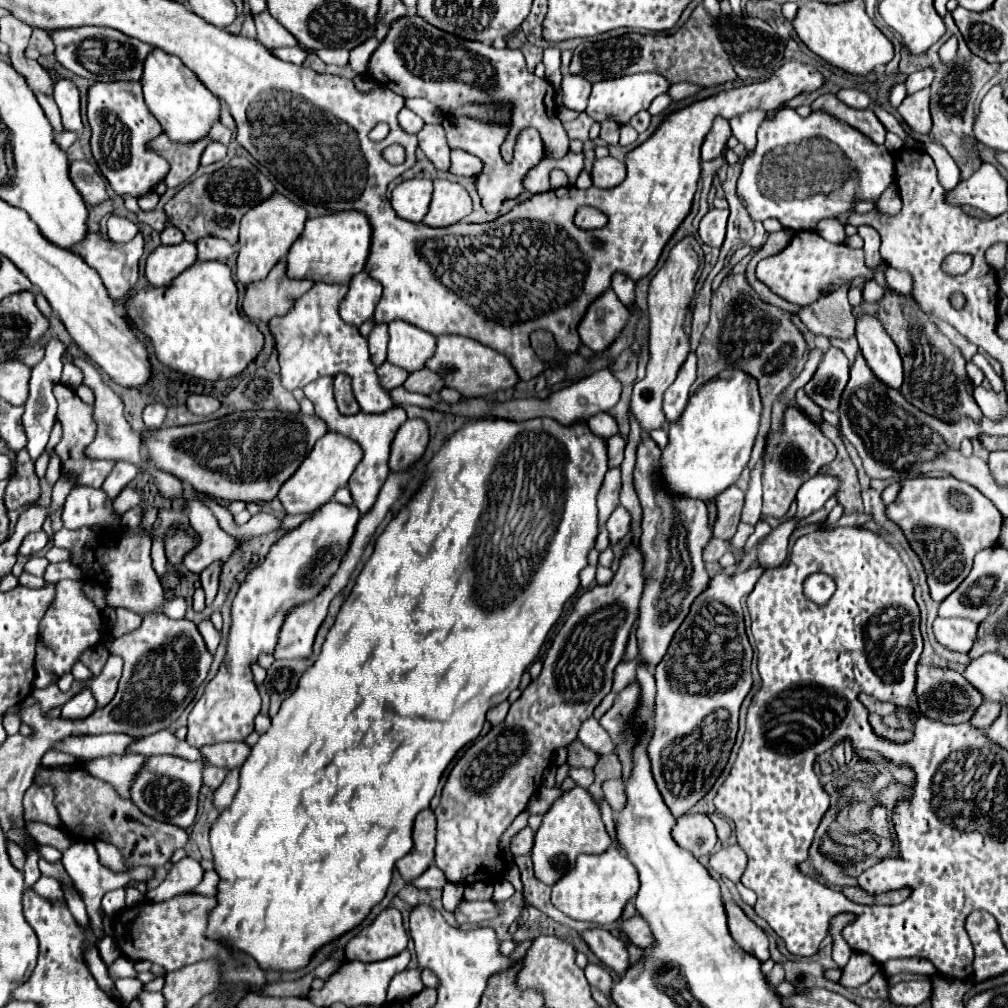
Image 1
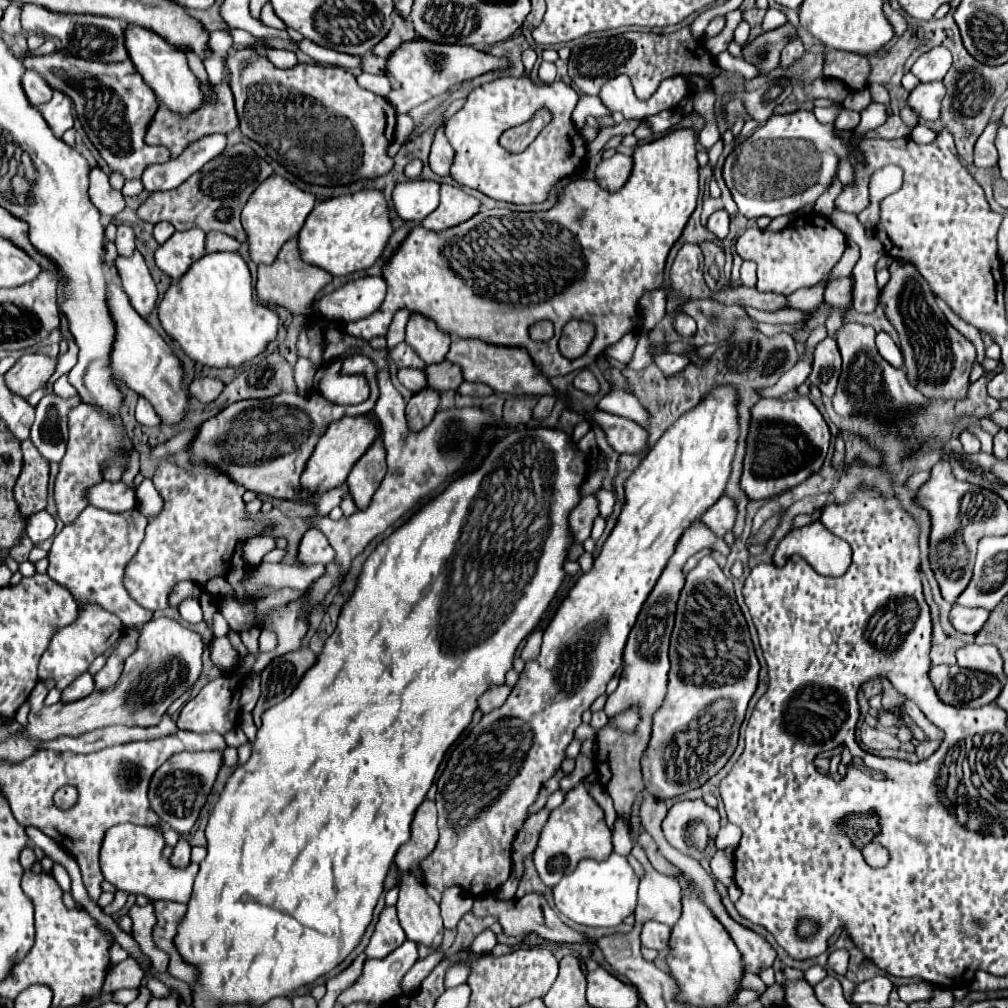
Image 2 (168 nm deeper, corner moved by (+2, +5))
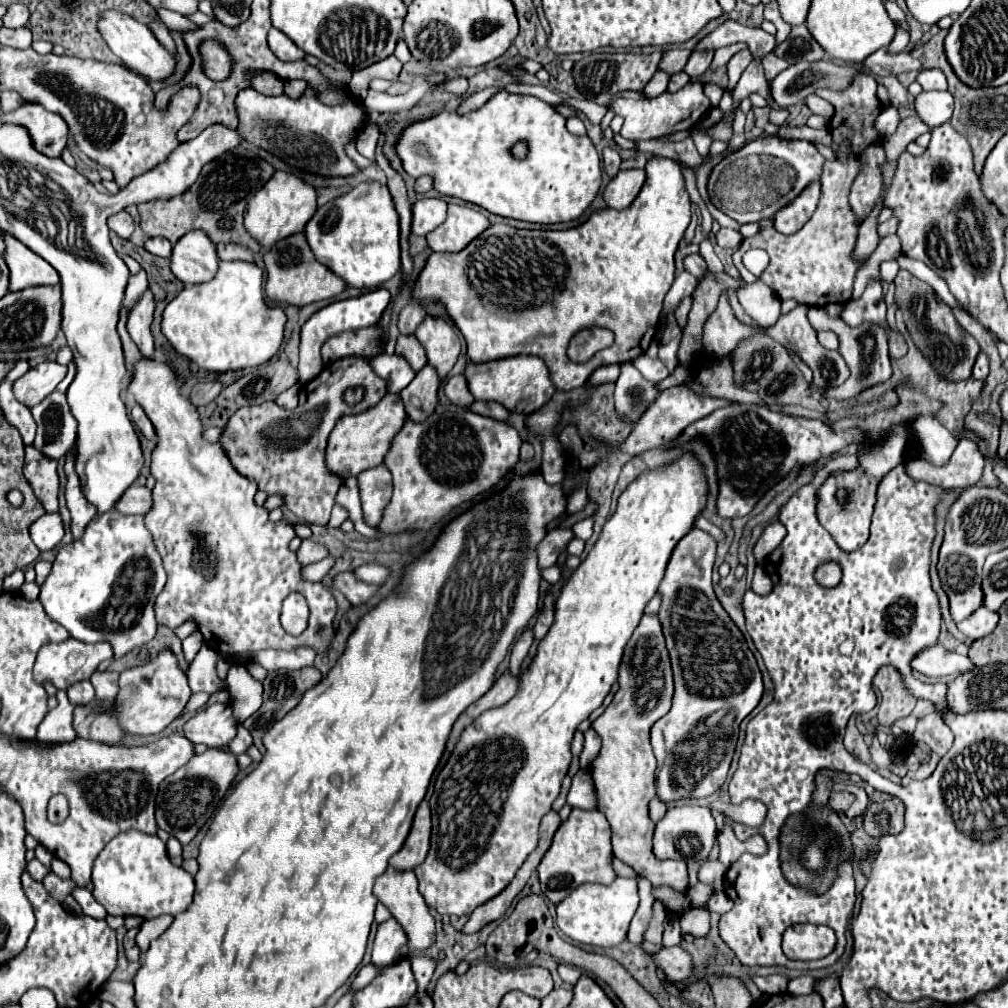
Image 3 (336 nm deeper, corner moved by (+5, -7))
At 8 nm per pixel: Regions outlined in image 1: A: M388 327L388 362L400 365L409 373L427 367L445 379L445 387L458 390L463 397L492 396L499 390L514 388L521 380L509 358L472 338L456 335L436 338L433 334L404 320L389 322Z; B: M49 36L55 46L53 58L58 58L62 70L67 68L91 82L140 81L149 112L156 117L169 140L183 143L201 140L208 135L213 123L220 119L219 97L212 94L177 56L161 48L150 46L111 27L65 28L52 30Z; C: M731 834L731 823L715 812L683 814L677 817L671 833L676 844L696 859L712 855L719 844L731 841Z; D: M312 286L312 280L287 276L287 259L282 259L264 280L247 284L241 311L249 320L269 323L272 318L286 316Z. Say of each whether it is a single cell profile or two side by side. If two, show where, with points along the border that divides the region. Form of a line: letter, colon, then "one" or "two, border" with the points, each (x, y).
A: two, border (437, 338), (434, 354), (425, 363), (426, 366)
B: two, border (153, 47), (143, 60), (140, 80)
C: two, border (707, 814), (714, 825), (715, 836), (719, 843)
D: one

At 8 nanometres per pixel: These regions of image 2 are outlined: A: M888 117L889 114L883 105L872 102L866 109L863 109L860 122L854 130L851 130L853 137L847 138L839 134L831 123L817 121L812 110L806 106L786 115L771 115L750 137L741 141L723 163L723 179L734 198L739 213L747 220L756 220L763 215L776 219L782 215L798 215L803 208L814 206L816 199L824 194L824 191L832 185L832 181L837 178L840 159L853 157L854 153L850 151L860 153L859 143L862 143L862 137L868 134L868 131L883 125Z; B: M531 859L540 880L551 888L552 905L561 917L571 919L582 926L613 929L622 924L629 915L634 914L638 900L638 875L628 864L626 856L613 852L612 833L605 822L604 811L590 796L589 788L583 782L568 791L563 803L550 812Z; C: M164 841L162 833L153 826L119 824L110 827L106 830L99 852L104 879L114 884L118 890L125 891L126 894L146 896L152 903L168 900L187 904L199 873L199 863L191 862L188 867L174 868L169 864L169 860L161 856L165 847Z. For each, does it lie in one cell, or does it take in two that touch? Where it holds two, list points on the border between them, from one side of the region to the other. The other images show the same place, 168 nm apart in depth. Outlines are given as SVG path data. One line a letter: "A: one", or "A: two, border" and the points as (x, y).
A: one
B: two, border (613, 852), (602, 860), (583, 858), (572, 871), (550, 887)
C: one

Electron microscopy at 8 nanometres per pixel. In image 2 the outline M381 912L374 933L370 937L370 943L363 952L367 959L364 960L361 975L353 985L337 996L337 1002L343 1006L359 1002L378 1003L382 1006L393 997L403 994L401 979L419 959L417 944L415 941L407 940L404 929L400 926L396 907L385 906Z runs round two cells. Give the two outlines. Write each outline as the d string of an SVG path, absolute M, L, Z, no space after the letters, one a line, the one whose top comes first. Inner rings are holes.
M385 906L363 954L366 958L384 958L407 941L395 906Z
M404 941L401 947L398 947L389 955L384 958L367 958L364 960L363 967L361 969L361 975L358 976L356 982L350 985L344 991L341 991L337 996L337 1002L343 1006L348 1006L352 1003L359 1002L372 1002L383 1005L393 997L398 997L403 994L401 988L401 979L413 967L418 958L418 948L415 941Z

